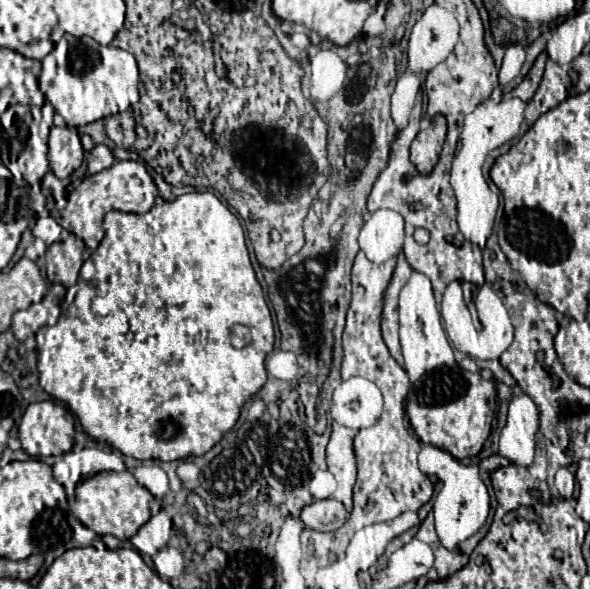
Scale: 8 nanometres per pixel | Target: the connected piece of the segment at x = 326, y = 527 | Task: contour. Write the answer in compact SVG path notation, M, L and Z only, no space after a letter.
M316 500L314 504L306 506L300 514L300 520L306 528L318 530L318 532L334 532L338 530L348 518L348 512L342 502L338 500Z

